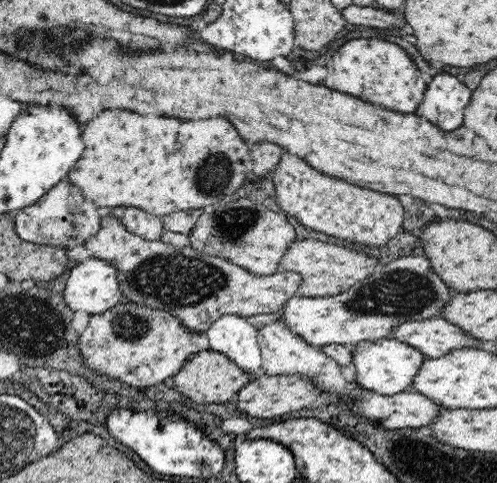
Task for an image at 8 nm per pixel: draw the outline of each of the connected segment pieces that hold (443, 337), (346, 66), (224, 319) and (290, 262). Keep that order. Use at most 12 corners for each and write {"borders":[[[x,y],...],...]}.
{"borders":[[[440,318],[390,326],[390,338],[408,343],[425,358],[478,339]],[[346,41],[324,84],[414,114],[427,84],[399,45]],[[222,315],[207,330],[210,349],[260,376],[259,330]],[[294,240],[278,262],[300,274],[297,296],[340,294],[375,272],[376,258]]]}

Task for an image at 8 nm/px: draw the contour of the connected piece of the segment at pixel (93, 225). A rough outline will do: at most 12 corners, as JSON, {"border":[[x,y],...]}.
{"border":[[68,180],[13,214],[37,245],[84,245],[100,230],[96,206]]}

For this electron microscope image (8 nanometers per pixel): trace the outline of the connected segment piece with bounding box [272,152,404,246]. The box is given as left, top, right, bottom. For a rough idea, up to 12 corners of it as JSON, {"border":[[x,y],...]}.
{"border":[[284,153],[282,210],[313,234],[384,246],[404,222],[394,196],[324,176]]}

